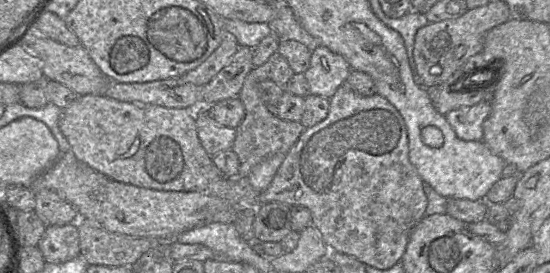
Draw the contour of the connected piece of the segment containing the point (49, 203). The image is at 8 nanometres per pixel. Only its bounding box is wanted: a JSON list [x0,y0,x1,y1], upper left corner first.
[34,190,79,226]

